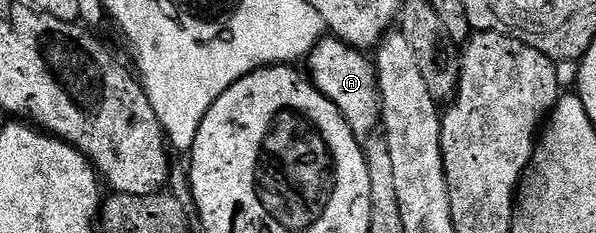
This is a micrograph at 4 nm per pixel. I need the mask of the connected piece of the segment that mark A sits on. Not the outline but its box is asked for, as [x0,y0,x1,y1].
[306,36,382,140]

